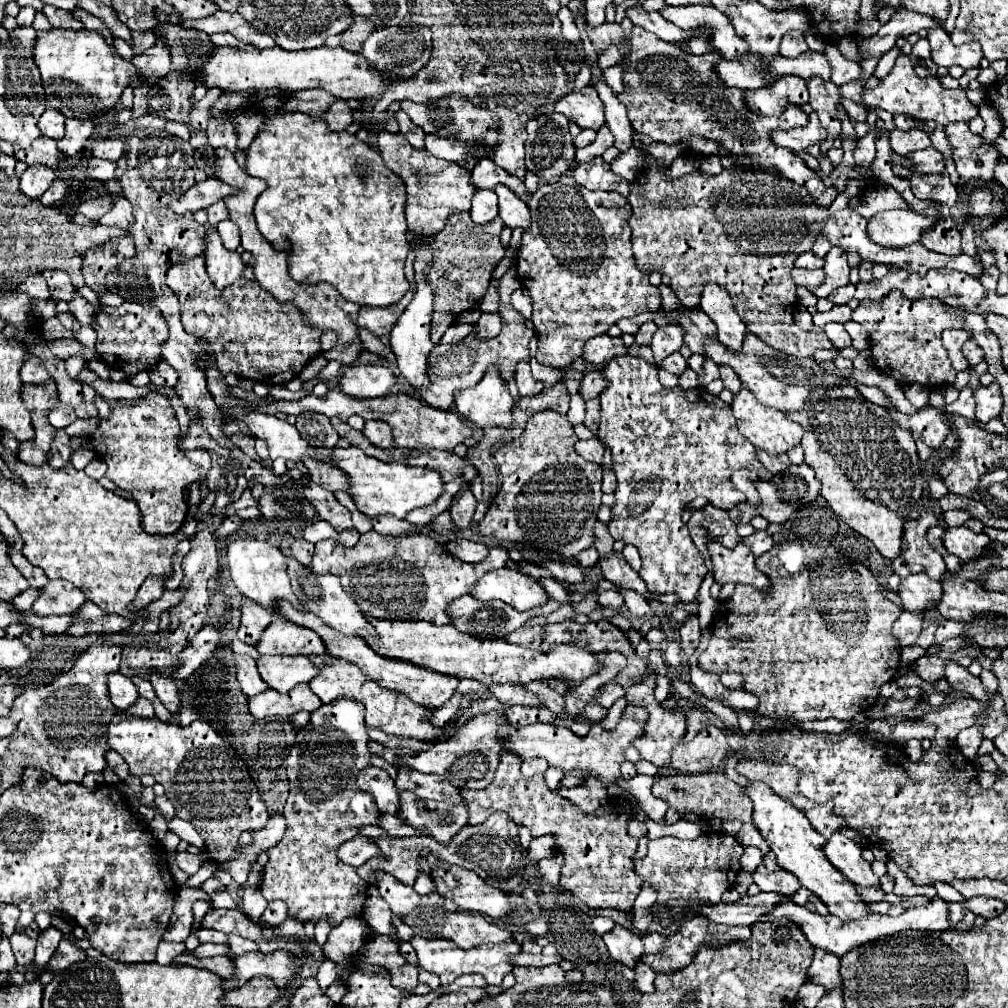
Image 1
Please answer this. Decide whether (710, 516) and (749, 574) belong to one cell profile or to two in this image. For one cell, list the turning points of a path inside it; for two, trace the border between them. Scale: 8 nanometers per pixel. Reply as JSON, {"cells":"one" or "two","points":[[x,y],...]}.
{"cells":"two","points":[[707,549],[707,545],[710,542],[720,543],[725,547],[734,549],[737,546],[737,543],[739,543],[739,541],[742,540]]}

